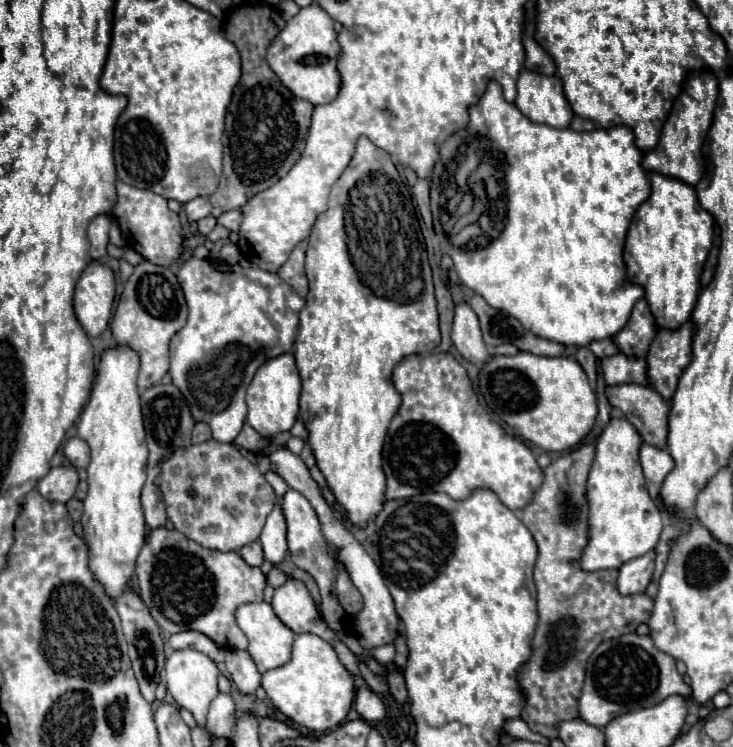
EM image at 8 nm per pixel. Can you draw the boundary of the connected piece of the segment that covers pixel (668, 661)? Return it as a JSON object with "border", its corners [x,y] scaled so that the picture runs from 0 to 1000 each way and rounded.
{"border":[[[853,849],[839,857],[825,857],[814,865],[801,886],[801,908],[790,934],[793,964],[825,975],[836,961],[861,950],[899,942],[915,929],[943,932],[943,921],[921,894],[921,881],[896,870],[885,851]]]}

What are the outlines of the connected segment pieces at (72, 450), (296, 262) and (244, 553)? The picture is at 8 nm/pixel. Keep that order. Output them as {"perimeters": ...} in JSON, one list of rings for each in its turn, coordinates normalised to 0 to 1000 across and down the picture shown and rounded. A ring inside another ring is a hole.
{"perimeters":[[[[105,584],[94,586],[86,597],[86,605],[102,627],[119,627],[121,624],[121,597],[116,589],[111,589]]],[[[419,321],[408,324],[402,335],[397,337],[394,348],[378,361],[378,367],[411,396],[419,396],[419,372],[416,372],[416,335],[419,335]]],[[[345,726],[345,728],[340,728],[340,731],[332,731],[332,734],[326,736],[326,742],[329,742],[329,747],[332,747],[340,758],[356,758],[356,752],[359,752],[359,736],[356,736],[356,728],[353,728],[353,726]]]]}

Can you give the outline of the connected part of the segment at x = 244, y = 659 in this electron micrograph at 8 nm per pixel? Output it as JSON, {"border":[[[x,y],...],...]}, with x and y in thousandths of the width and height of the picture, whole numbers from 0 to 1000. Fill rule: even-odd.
{"border":[[[307,870],[307,889],[315,902],[318,916],[329,926],[345,929],[353,921],[356,902],[353,902],[345,881],[340,881],[337,870]]]}

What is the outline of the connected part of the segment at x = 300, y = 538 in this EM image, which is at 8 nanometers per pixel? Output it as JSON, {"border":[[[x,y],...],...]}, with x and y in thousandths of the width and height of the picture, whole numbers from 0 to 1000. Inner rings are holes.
{"border":[[[392,656],[392,661],[386,664],[383,669],[383,677],[386,677],[386,688],[389,688],[389,696],[392,696],[392,726],[394,726],[394,739],[397,739],[397,747],[400,752],[419,763],[435,782],[435,790],[438,790],[438,814],[441,814],[441,827],[443,833],[457,843],[462,846],[468,838],[465,838],[465,827],[468,827],[468,814],[465,809],[460,806],[460,795],[454,793],[454,784],[457,784],[457,774],[460,774],[460,760],[457,760],[457,750],[449,744],[449,736],[446,736],[446,726],[438,715],[438,701],[435,701],[435,693],[430,688],[430,683],[424,680],[422,669],[402,659],[402,656]]]}

